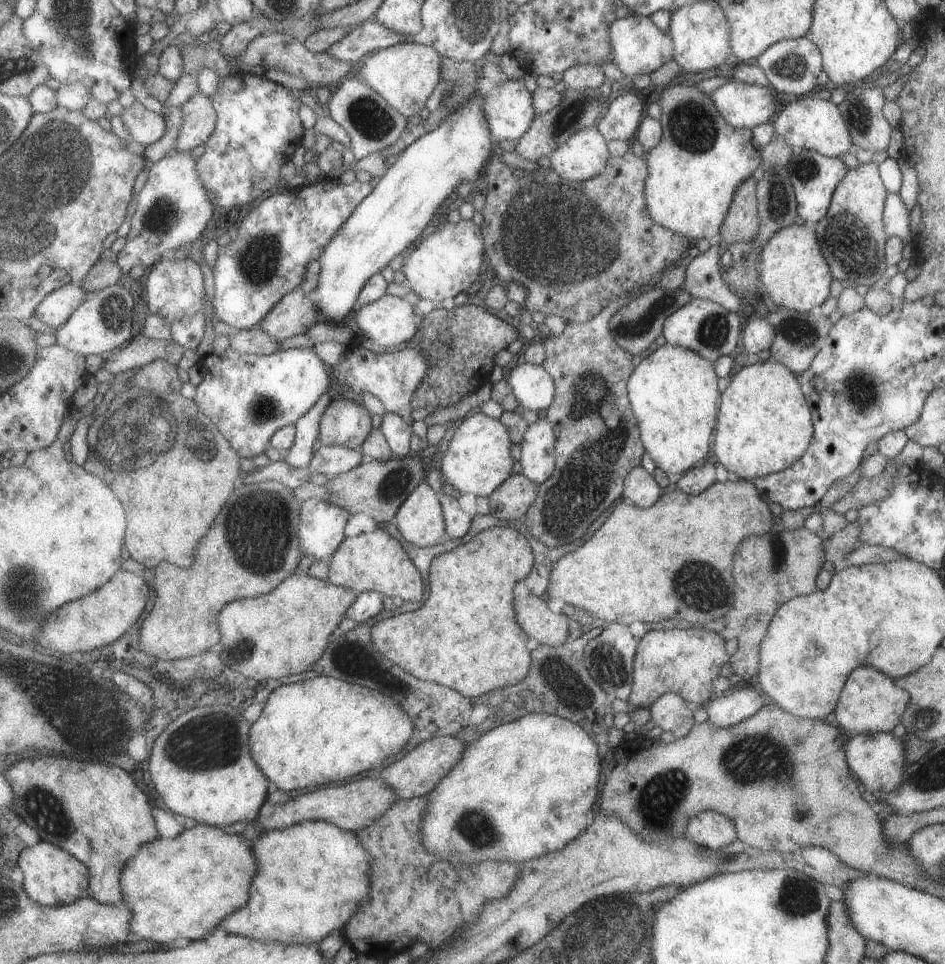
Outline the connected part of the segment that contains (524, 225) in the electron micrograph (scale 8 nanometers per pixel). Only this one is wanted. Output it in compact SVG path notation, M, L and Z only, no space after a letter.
M495 150L492 160L489 160L488 168L483 172L482 187L486 194L487 205L483 208L482 216L484 217L481 226L485 240L485 258L487 260L486 267L489 273L495 274L499 280L506 282L517 282L527 290L526 301L523 306L532 314L537 312L543 315L555 315L562 317L565 322L585 323L600 315L602 311L613 300L619 296L625 296L629 292L639 291L641 286L645 286L647 280L655 274L655 272L663 273L670 268L673 262L677 261L680 256L684 256L689 250L692 242L685 239L685 236L673 233L659 224L650 220L649 214L646 212L644 200L644 183L647 176L647 166L643 156L635 156L633 152L627 150L620 158L609 156L608 165L601 175L593 176L593 179L583 180L582 182L564 180L555 170L551 168L538 167L532 171L515 170L511 166L505 164L502 160L501 152Z

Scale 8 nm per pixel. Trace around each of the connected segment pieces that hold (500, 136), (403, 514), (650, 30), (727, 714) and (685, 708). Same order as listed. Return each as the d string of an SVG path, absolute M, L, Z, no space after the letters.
M522 79L494 84L487 94L483 94L483 106L489 130L496 141L512 140L517 143L537 118L533 93L527 90Z
M425 482L409 496L395 520L402 538L420 547L432 547L447 540L447 523L440 495Z
M629 15L619 18L609 27L609 44L612 45L611 61L621 74L634 78L639 74L651 74L660 66L672 60L673 44L670 35L648 17Z
M738 685L725 695L713 696L704 704L706 721L722 729L753 716L768 701L753 685Z
M662 694L648 708L649 718L662 731L669 730L675 739L683 738L693 726L693 708L678 694Z

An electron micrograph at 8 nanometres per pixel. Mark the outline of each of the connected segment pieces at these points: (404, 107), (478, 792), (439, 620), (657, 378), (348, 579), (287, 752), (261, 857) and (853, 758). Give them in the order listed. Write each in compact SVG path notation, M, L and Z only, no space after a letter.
M403 42L393 48L387 48L368 56L358 69L356 79L373 88L373 92L381 94L403 116L418 114L427 106L433 90L441 82L441 56L433 45Z
M533 713L494 728L491 732L484 734L478 741L468 746L462 761L428 795L430 803L424 820L423 832L426 836L424 845L440 859L445 859L445 856L447 856L451 860L469 864L492 860L509 861L521 865L527 861L547 855L548 852L563 851L571 840L581 836L581 832L586 829L587 814L591 816L591 808L594 806L593 802L599 796L597 784L599 784L599 776L601 776L601 764L599 764L599 756L597 756L597 747L592 737L584 731L584 728L581 728L581 724L575 724L575 722L565 720L561 716Z
M496 526L484 530L468 543L432 560L429 576L431 598L413 612L379 621L372 628L374 644L387 658L419 680L447 685L466 697L478 697L519 684L531 670L529 640L535 639L550 647L561 647L570 640L570 618L563 612L553 612L549 602L533 594L525 581L535 566L536 553L519 526Z
M666 344L650 352L637 364L627 382L628 401L640 429L640 440L656 468L665 471L673 479L693 465L705 461L715 438L718 404L720 402L717 375L712 362L692 350Z
M381 526L372 533L361 533L345 539L331 558L328 580L333 584L353 589L357 594L377 591L385 596L401 598L404 602L411 601L414 604L421 603L427 590L419 568L413 564L411 557L409 558L402 542Z
M317 677L300 683L280 686L269 697L265 716L255 722L251 731L253 758L279 789L297 790L311 786L327 786L349 780L377 762L401 752L415 736L416 724L411 715L392 696L369 687L354 685L335 677Z
M310 820L290 826L289 828L275 829L266 833L259 842L254 842L252 848L255 856L258 858L258 873L253 879L249 904L246 904L245 908L239 909L231 916L225 918L225 920L220 924L221 927L226 931L229 931L231 934L290 945L310 945L314 942L320 943L335 931L342 931L353 918L353 915L357 913L362 908L362 905L370 899L372 880L369 879L369 874L372 872L372 858L374 856L363 844L363 841L358 837L356 832L351 832L350 830L341 828L341 826L334 822L326 820Z
M859 733L847 736L844 744L844 755L850 772L857 779L862 789L885 793L891 792L904 781L906 769L905 747L900 738L892 733Z

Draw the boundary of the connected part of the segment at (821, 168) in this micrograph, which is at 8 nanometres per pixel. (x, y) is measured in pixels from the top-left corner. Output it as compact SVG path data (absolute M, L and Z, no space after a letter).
M809 149L797 150L791 156L791 162L787 164L789 184L793 188L796 201L797 216L804 222L812 222L814 224L821 220L827 213L837 182L847 174L847 170L841 158L825 157Z

